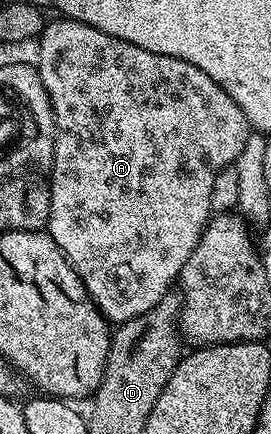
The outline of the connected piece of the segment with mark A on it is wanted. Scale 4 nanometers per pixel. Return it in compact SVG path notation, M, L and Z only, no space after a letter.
M57 17L57 20L46 22L41 30L37 47L35 66L43 81L43 89L47 89L51 109L53 110L53 176L47 179L49 188L49 226L47 234L59 245L59 249L67 257L67 261L79 273L87 293L93 298L93 304L101 310L110 324L120 325L147 313L155 301L159 301L178 282L183 265L187 265L187 257L199 245L205 226L209 224L213 206L211 205L211 185L215 185L215 177L225 167L236 164L239 153L251 132L247 117L231 97L203 69L195 69L187 61L179 57L167 57L163 53L151 53L151 49L139 49L139 45L131 45L131 41L123 41L119 37L111 37L83 21Z

